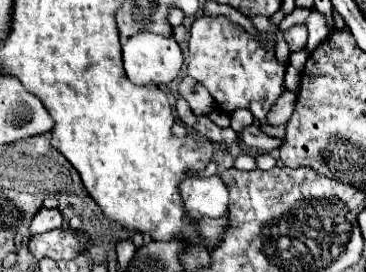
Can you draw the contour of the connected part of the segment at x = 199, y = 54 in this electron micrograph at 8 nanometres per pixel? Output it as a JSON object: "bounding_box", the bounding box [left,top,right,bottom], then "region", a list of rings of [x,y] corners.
{"bounding_box":[188,16,288,124],"region":[[[226,16],[196,18],[188,44],[188,76],[196,78],[208,88],[222,112],[232,114],[238,108],[248,108],[260,124],[268,124],[268,112],[286,90],[284,72],[288,68],[288,64],[276,58],[274,48],[264,46],[264,40],[260,36],[246,32]]]}

